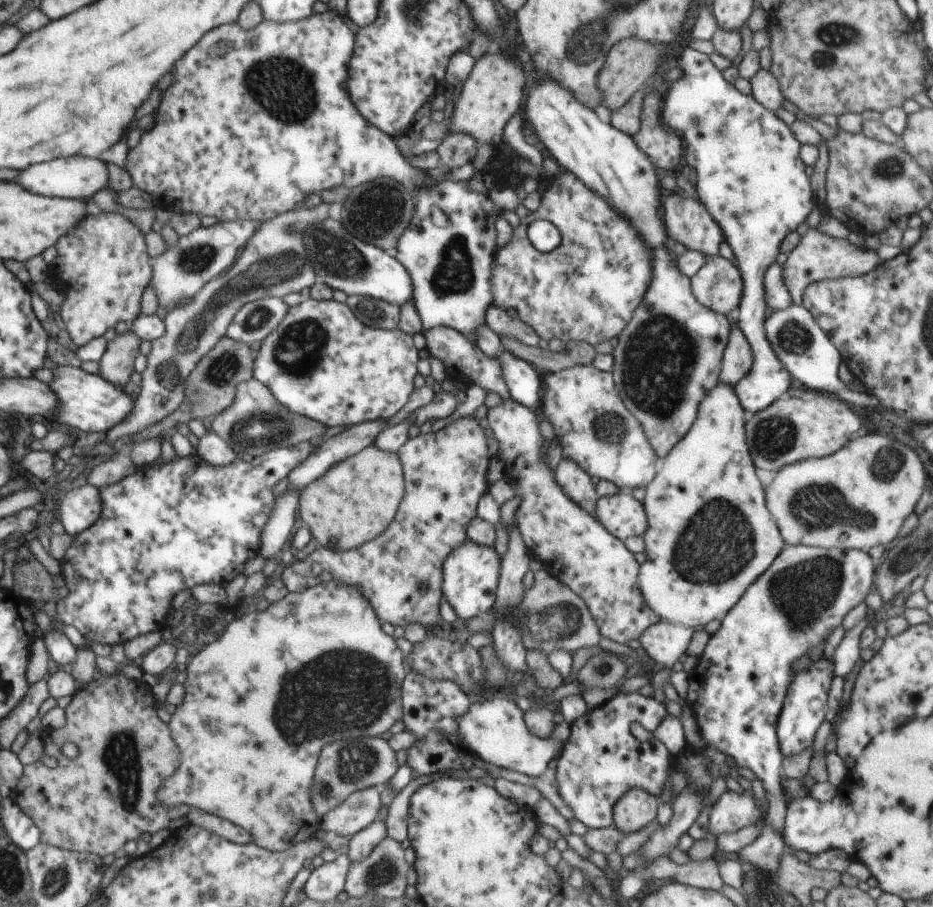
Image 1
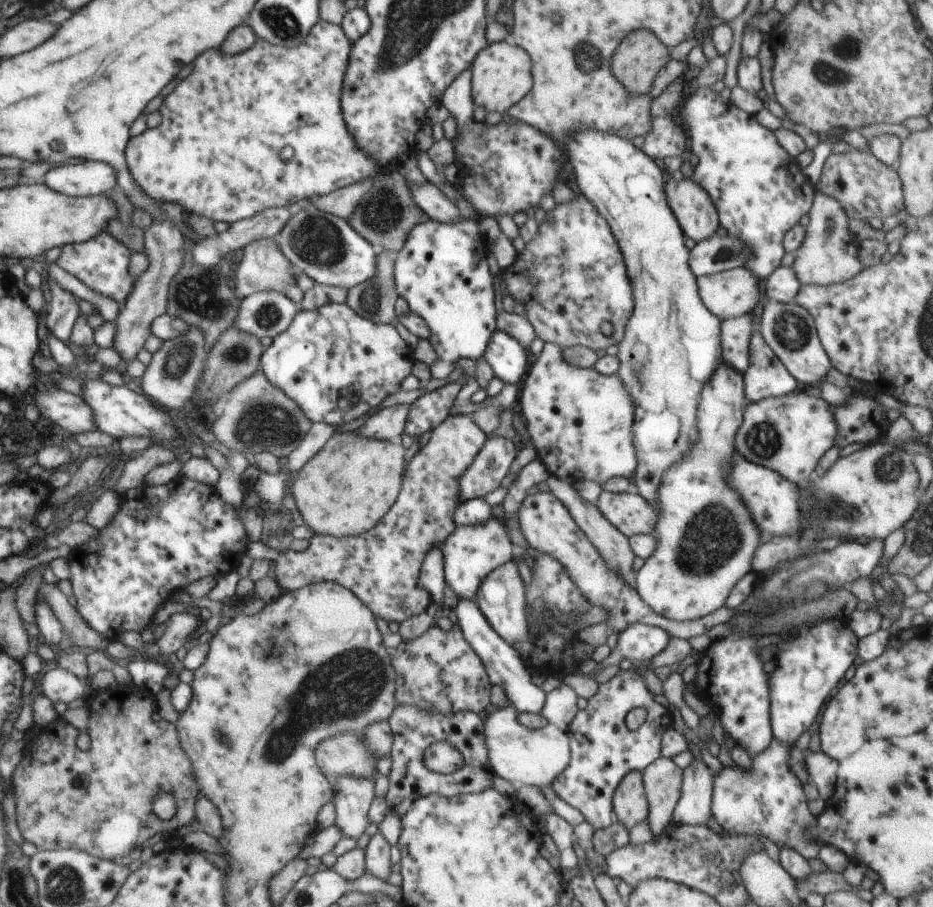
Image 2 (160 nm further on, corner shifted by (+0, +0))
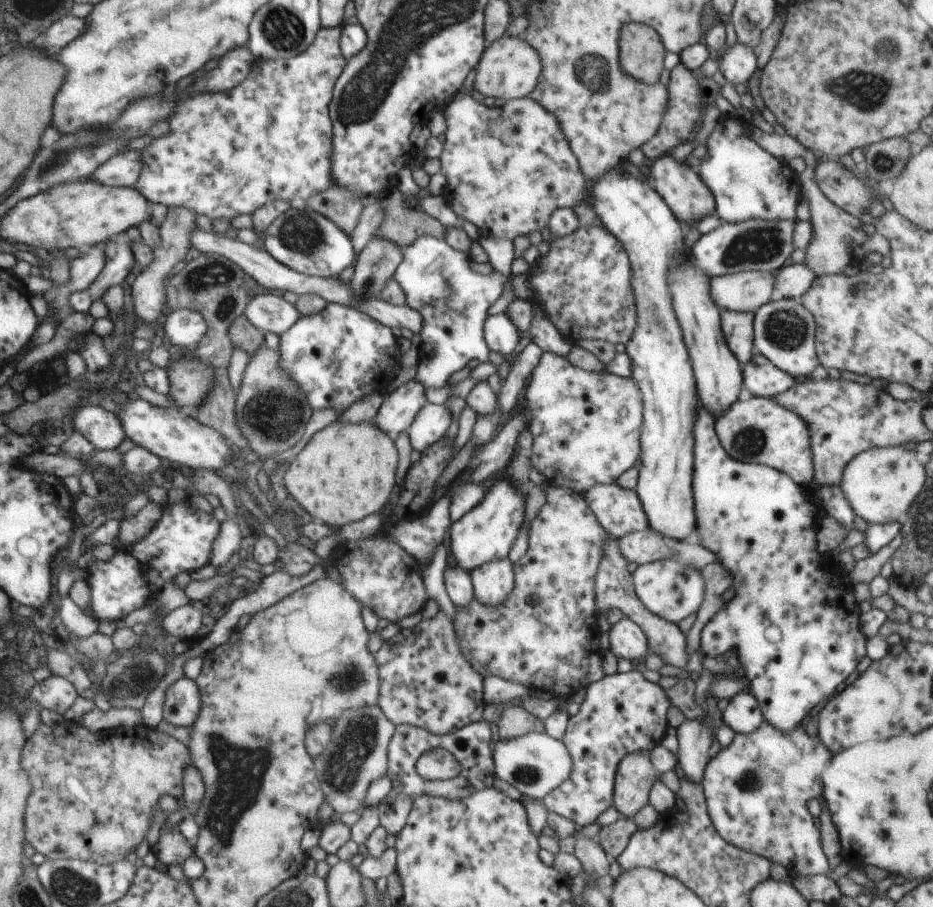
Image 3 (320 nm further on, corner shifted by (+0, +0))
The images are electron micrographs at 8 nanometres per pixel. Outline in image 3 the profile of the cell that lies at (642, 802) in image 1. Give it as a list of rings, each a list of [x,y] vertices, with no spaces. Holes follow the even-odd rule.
[[[650,752],[628,753],[619,762],[615,774],[613,805],[620,816],[633,818],[636,812],[649,804],[649,792],[657,780]]]

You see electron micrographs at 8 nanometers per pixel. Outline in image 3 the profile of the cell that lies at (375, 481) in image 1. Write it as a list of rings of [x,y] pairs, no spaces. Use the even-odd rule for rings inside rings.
[[[333,421],[313,434],[301,452],[287,465],[287,492],[314,519],[340,528],[378,513],[396,484],[398,451],[394,438],[373,421]]]

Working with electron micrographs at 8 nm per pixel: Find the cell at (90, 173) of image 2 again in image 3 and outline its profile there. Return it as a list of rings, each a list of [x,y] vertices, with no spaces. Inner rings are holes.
[[[139,150],[122,151],[108,159],[90,178],[113,187],[134,187],[143,168],[143,154]]]

